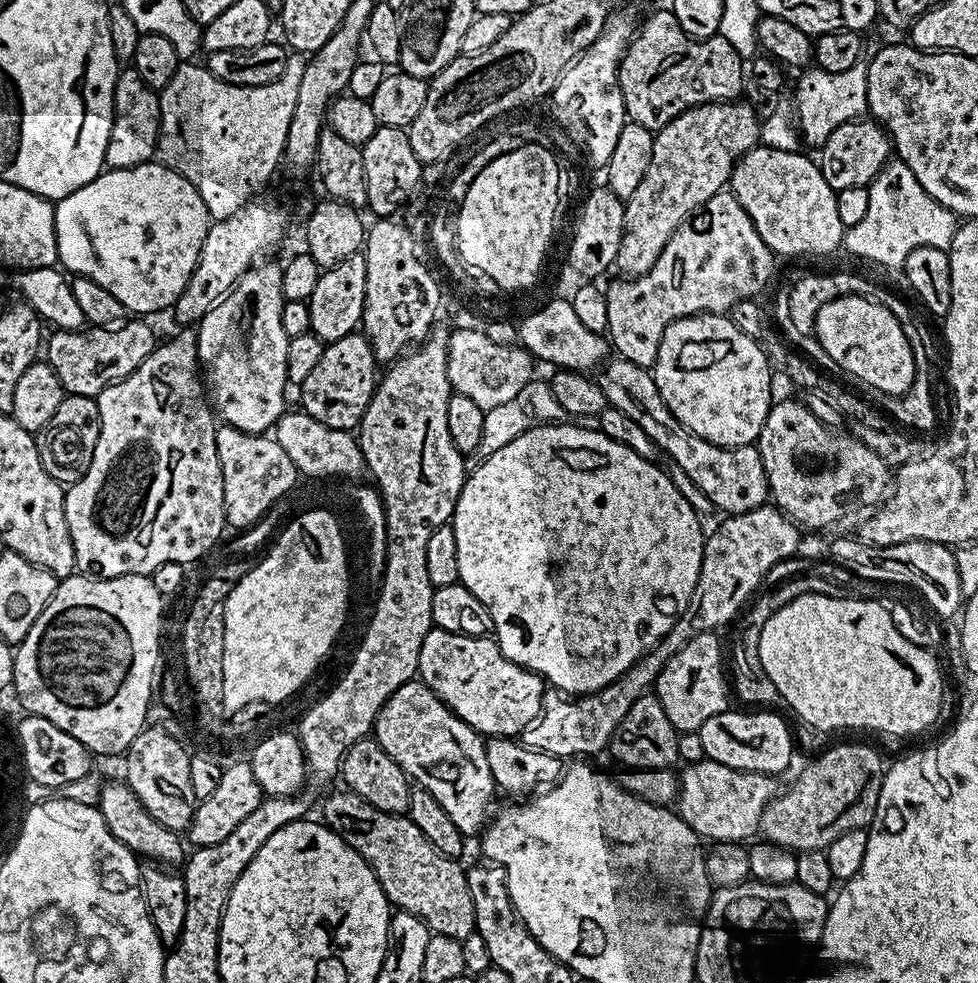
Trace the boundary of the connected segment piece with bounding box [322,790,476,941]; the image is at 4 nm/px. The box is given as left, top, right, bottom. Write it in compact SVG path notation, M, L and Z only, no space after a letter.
M341 790L325 798L322 820L372 867L393 909L414 914L428 927L429 933L437 936L461 941L476 931L474 901L470 899L470 886L465 865L460 865L459 859L443 856L441 852L434 850L426 834L422 834L422 830L418 830L416 823L406 814L399 816L383 812L370 806L366 798L347 790Z

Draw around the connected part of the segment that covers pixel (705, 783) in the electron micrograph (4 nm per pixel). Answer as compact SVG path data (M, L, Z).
M707 758L687 765L683 770L685 772L681 771L678 776L678 815L692 827L697 836L708 842L738 844L751 841L751 836L760 832L762 814L778 795L775 775L743 772Z

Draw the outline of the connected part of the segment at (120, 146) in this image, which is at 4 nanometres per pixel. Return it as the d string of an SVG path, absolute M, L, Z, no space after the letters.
M131 66L117 71L114 82L114 110L110 142L106 142L104 162L108 168L133 168L149 163L157 155L160 142L160 93L142 82L142 74Z

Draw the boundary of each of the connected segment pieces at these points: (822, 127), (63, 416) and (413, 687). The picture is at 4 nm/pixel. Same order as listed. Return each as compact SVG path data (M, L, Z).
M860 59L850 70L842 74L830 74L819 70L803 71L796 84L796 102L794 116L799 135L803 143L819 148L826 138L846 121L857 120L867 113L866 78L868 77L868 60Z
M65 394L62 402L58 402L58 410L50 414L50 422L35 433L38 454L42 458L42 466L50 478L54 478L62 486L77 484L90 470L90 461L94 458L94 446L98 446L100 433L100 415L98 402L94 396L69 396Z
M413 678L406 681L382 706L374 725L374 739L398 762L398 766L408 775L409 781L415 782L419 787L430 790L434 799L446 814L450 814L450 822L458 826L458 830L466 838L476 838L483 833L490 820L487 812L488 803L498 796L498 789L494 778L490 774L490 766L486 763L485 737L475 732L462 718L458 718L446 705L441 702L426 686L423 680Z

